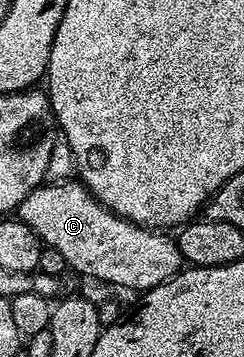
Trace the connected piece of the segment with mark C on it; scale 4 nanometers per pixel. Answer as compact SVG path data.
M71 178L60 183L45 182L35 188L21 202L18 209L18 219L40 240L41 245L57 248L62 258L66 258L69 269L74 273L85 272L104 284L117 284L120 288L133 288L136 294L143 294L149 288L165 284L171 276L185 267L184 256L178 250L175 239L160 230L144 228L133 220L124 220L117 212L112 212L102 206L92 197L90 190L79 179Z

